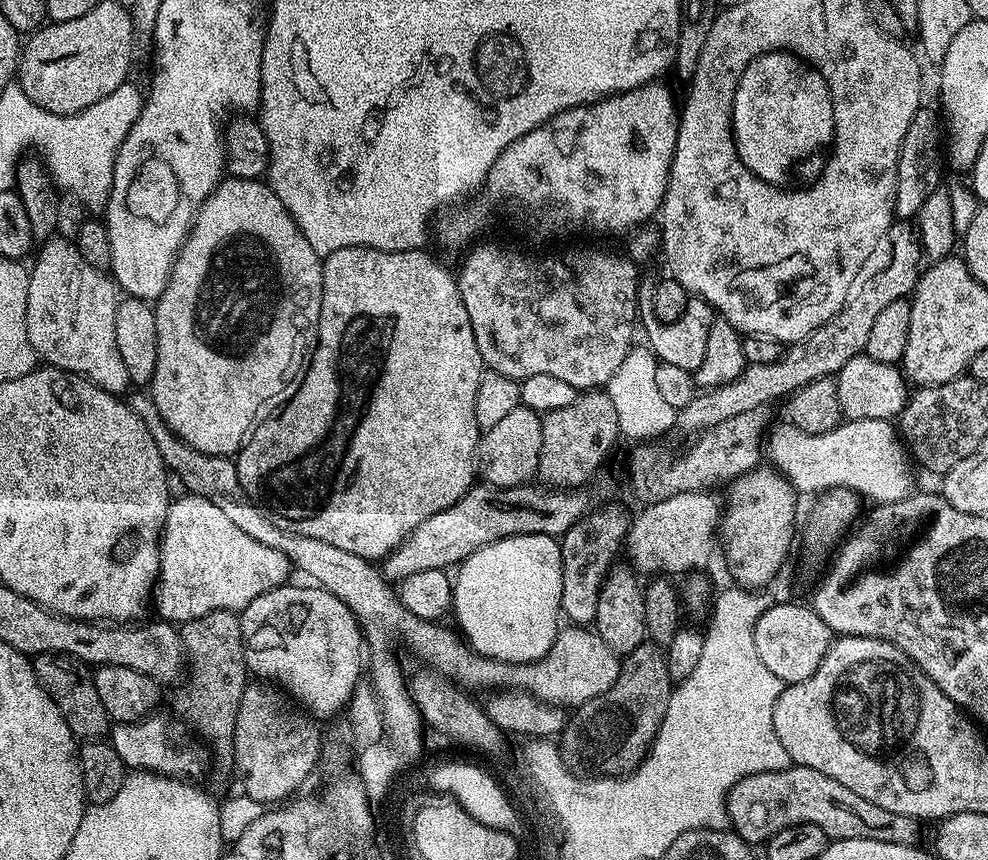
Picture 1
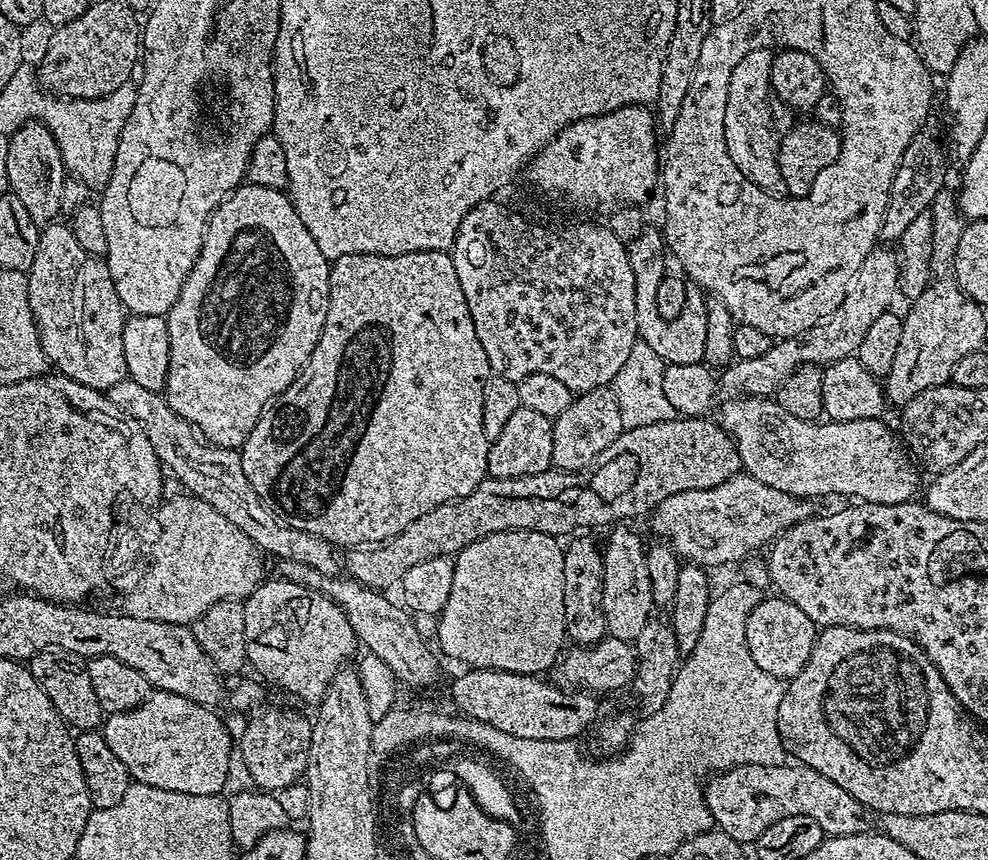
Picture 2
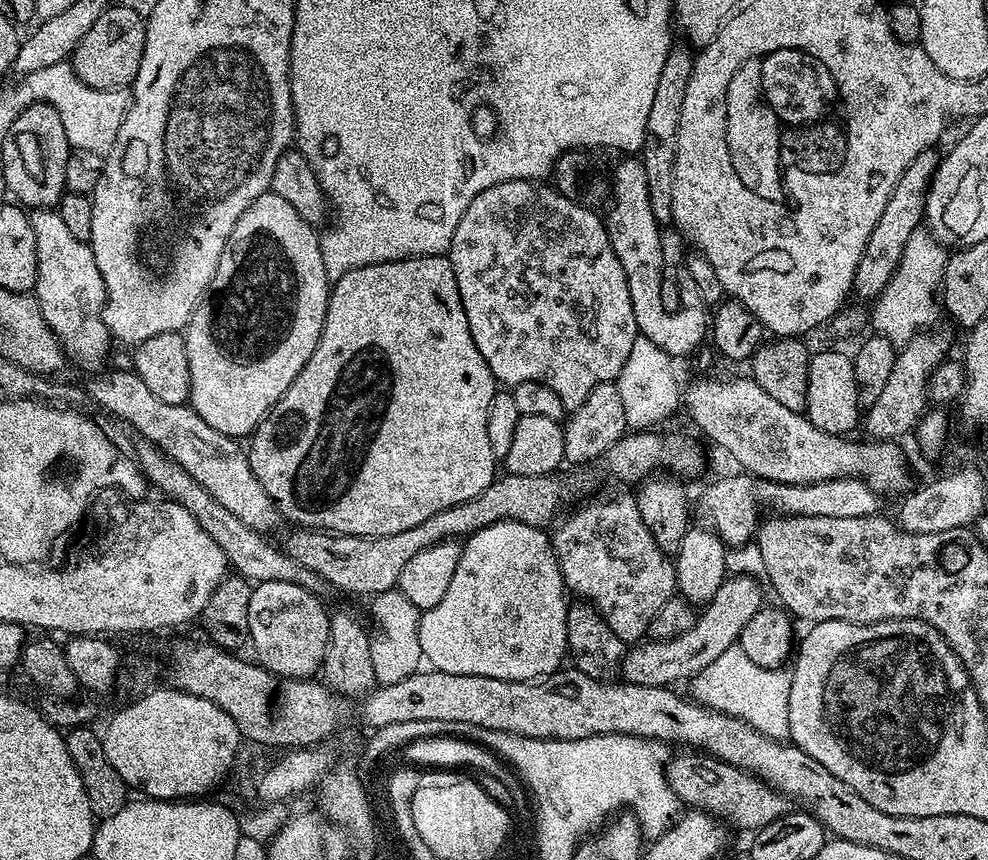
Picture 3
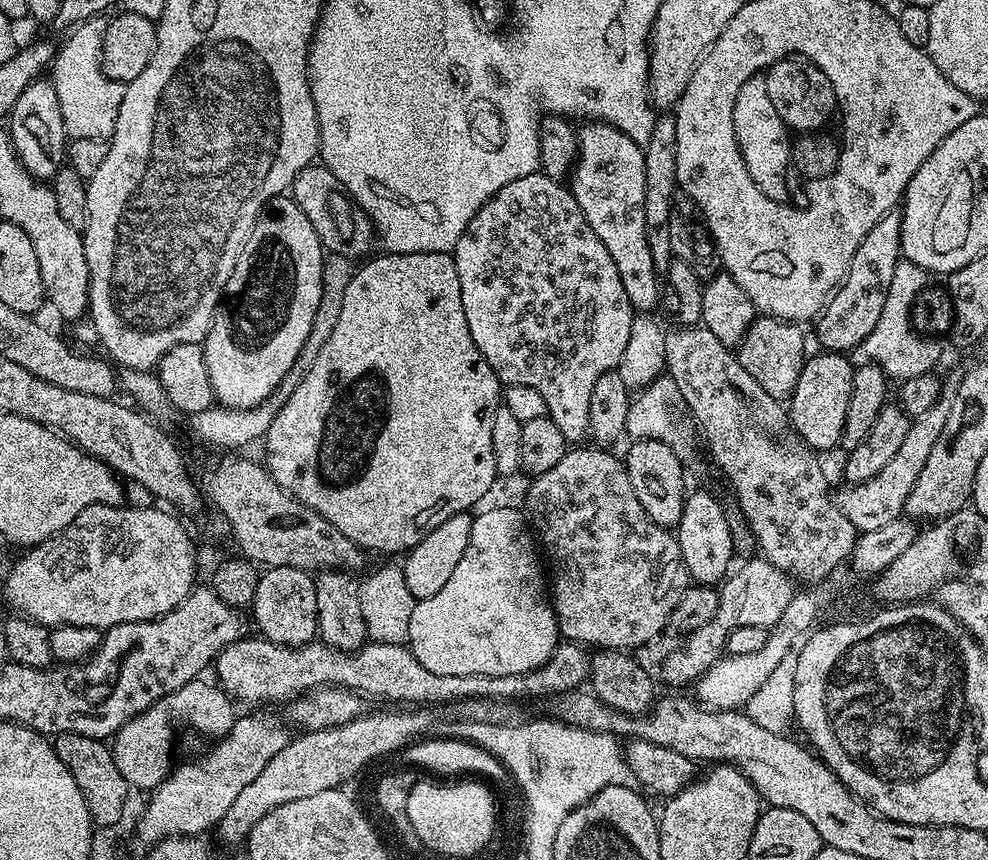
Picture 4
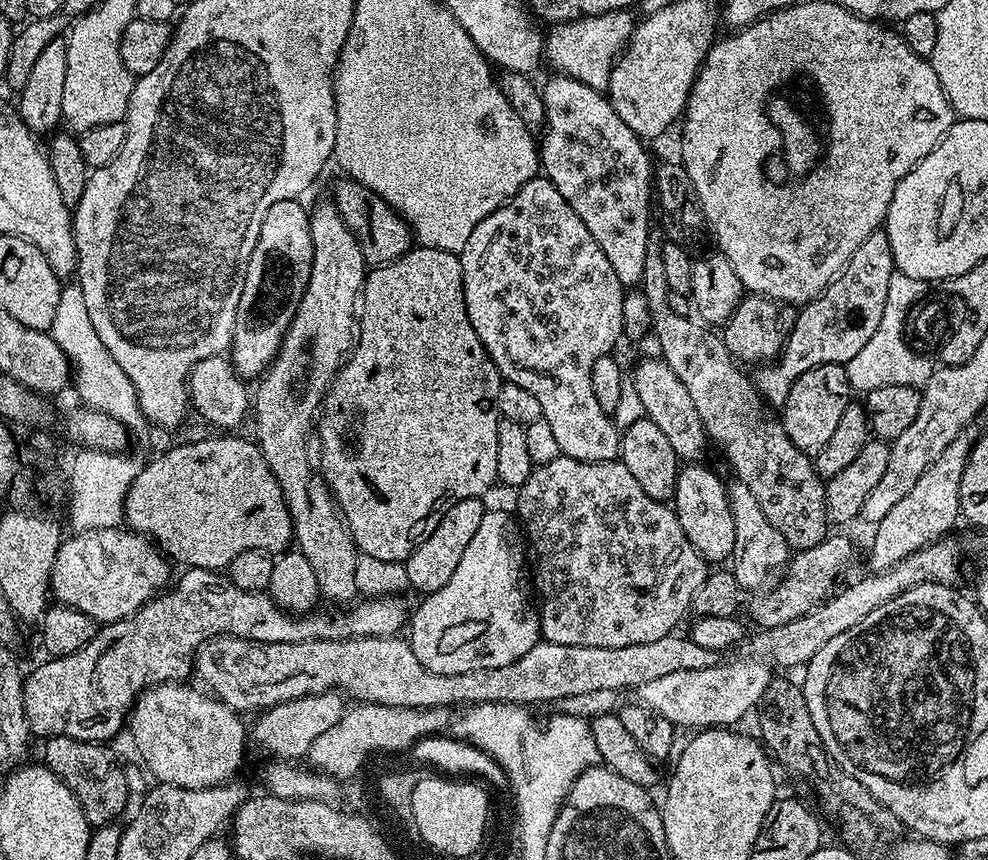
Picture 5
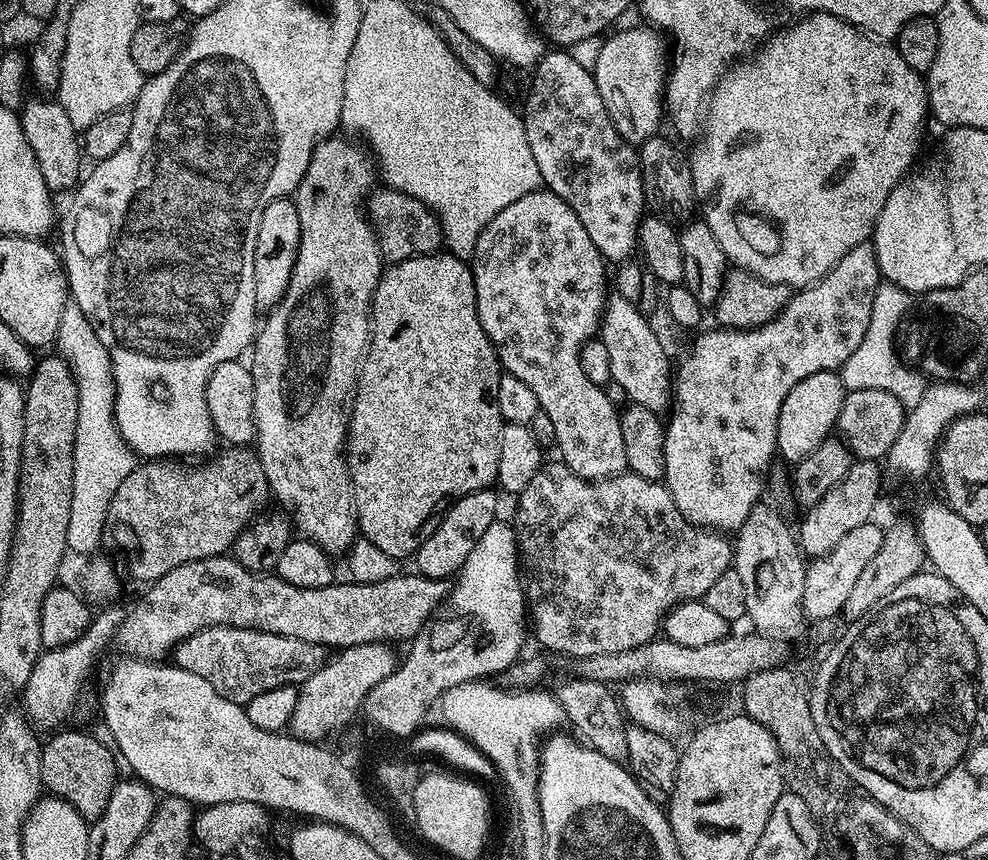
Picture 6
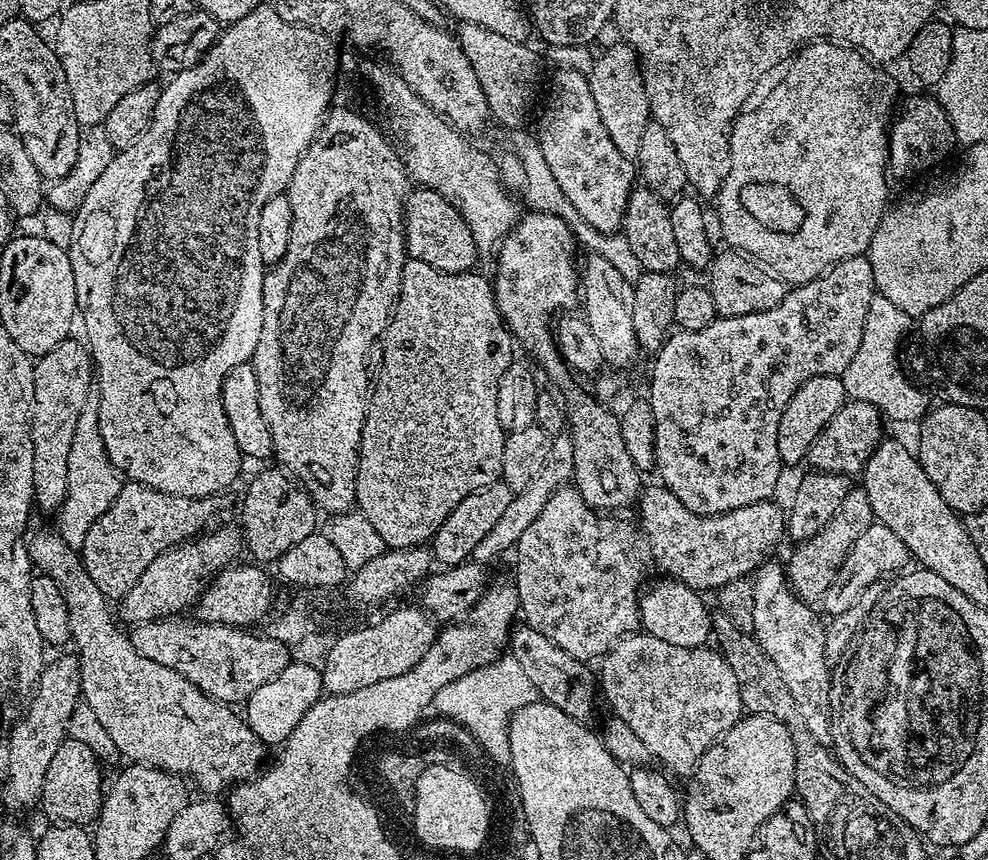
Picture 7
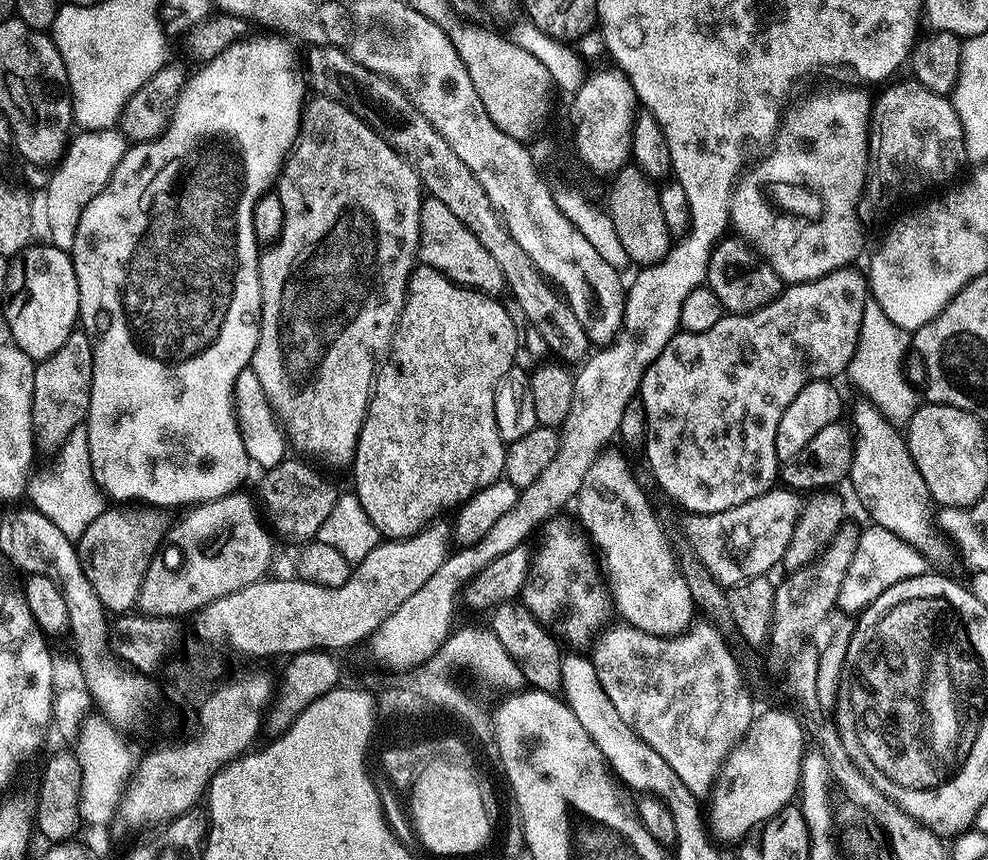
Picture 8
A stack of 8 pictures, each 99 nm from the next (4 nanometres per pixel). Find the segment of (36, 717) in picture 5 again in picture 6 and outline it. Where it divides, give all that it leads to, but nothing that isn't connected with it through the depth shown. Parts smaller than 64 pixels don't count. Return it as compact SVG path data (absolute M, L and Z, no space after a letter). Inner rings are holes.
M231 555L211 556L205 560L195 560L194 562L186 562L174 566L174 570L170 570L162 578L151 581L148 593L145 594L144 600L140 600L136 604L133 612L129 611L125 615L124 621L120 624L114 637L115 643L120 643L121 653L135 654L142 660L159 661L161 658L173 651L176 645L180 644L187 636L194 635L200 628L213 628L216 624L225 624L226 626L234 626L235 628L253 628L259 632L269 632L270 634L282 634L290 638L298 638L302 642L310 642L311 644L322 644L332 650L349 648L355 644L379 644L381 642L397 642L396 640L411 641L424 628L429 620L437 615L438 609L443 605L444 601L449 599L450 584L448 580L431 580L419 574L411 574L412 576L404 576L405 574L397 574L386 578L382 582L370 582L369 584L357 584L355 582L347 582L348 584L339 584L333 582L322 586L321 588L299 588L290 582L286 582L282 577L275 574L257 574L246 570Z

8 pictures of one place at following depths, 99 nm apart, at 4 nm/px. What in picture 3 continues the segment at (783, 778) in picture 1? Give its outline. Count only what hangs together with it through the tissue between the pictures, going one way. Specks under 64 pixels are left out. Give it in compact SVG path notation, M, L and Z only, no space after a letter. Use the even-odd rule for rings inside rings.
M673 755L664 769L668 788L674 790L681 805L709 813L727 822L733 829L736 827L759 830L789 811L789 797L781 794L777 788L770 787L765 780L743 772L741 768L730 766L714 756L688 755L692 756Z

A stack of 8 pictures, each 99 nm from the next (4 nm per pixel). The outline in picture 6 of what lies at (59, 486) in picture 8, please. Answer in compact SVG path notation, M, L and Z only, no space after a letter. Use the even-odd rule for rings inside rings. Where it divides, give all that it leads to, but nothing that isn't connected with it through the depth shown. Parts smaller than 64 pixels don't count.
M69 302L62 312L54 348L67 361L78 386L78 430L73 444L73 500L70 502L68 552L84 556L94 551L100 538L105 537L110 502L118 486L122 486L137 467L138 460L116 429L116 379L110 354L102 346L88 315L74 302Z

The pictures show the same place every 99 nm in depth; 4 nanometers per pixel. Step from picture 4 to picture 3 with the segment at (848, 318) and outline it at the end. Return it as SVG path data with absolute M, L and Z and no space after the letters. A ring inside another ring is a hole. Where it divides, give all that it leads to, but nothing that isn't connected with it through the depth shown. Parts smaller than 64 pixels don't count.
M935 147L922 150L922 154L918 154L910 166L906 166L902 178L898 178L898 186L894 186L886 202L886 210L882 210L882 218L878 218L878 226L874 226L870 234L870 242L866 242L864 256L858 262L854 292L867 302L875 301L888 285L894 270L898 270L898 262L902 258L902 250L906 250L906 242L910 242L910 234L914 234L914 230L925 223L926 198L932 185L932 176L939 170L942 159L941 153L936 151Z

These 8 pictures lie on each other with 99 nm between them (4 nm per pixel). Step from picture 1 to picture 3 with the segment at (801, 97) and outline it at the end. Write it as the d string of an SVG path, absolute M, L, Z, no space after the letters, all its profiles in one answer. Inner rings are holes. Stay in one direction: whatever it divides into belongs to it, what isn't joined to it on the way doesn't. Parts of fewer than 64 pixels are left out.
M746 58L736 64L732 76L726 80L726 88L722 96L722 110L724 110L722 138L724 138L724 148L732 172L736 172L736 176L742 178L758 194L766 198L778 198L782 186L772 166L774 122L762 122L762 106L758 100L758 86L762 82L762 76L764 72L758 68L758 64Z

